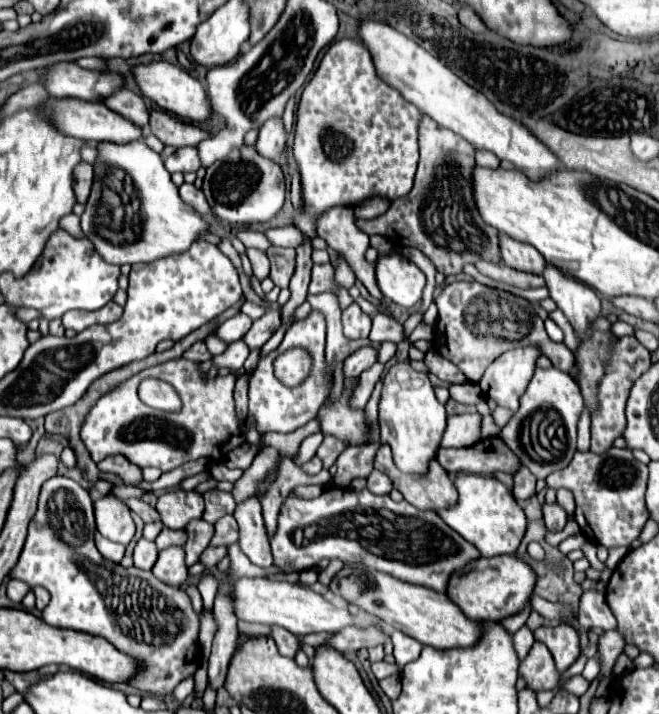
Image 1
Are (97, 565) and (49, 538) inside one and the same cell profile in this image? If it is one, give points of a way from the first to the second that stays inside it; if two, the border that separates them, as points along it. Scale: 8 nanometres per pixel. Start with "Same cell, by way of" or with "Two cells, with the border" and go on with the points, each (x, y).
Same cell, by way of (70, 553)

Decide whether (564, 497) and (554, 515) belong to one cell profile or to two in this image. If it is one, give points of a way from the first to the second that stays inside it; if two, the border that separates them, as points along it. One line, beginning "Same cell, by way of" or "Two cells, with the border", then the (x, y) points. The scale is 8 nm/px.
Two cells, with the border (556, 503), (559, 504), (559, 506), (561, 506), (563, 510), (565, 510), (570, 519)

